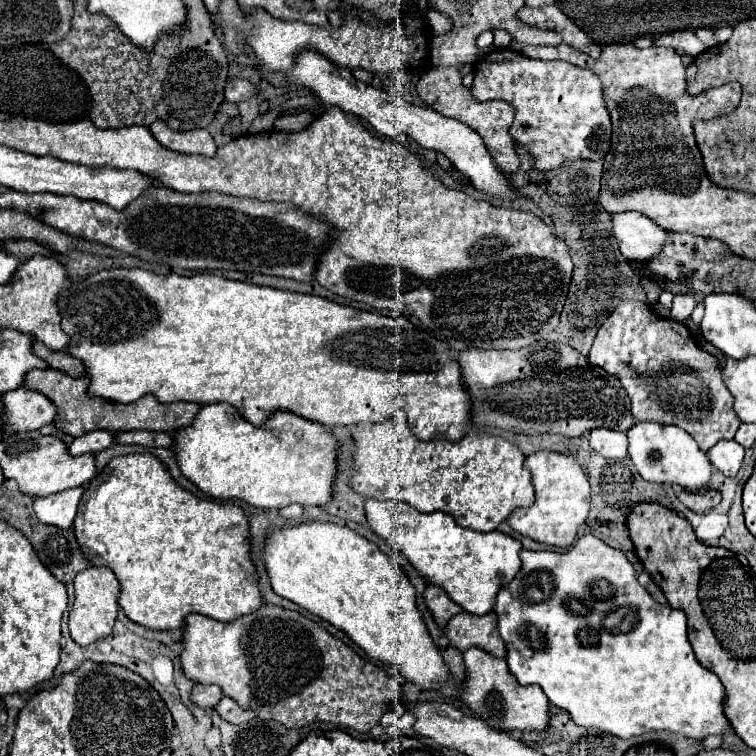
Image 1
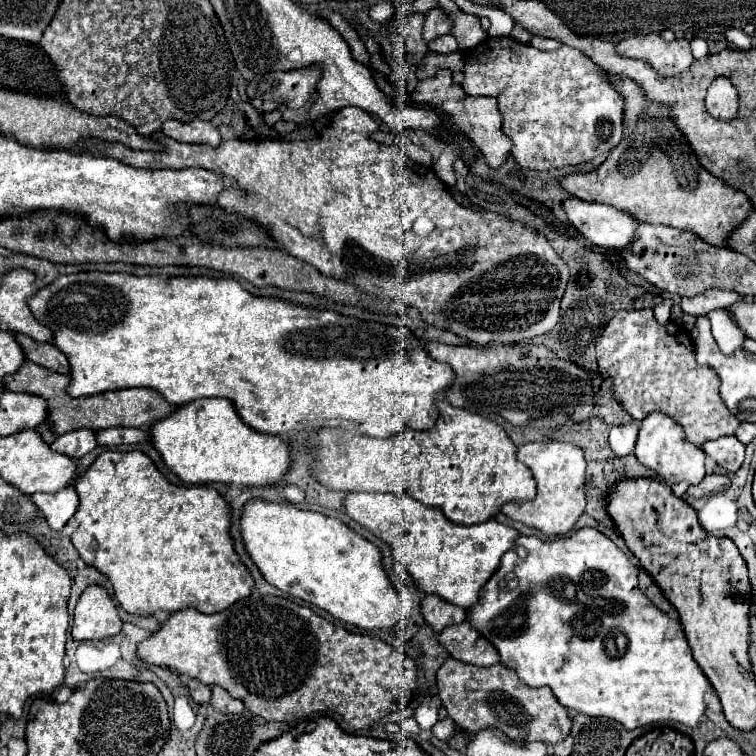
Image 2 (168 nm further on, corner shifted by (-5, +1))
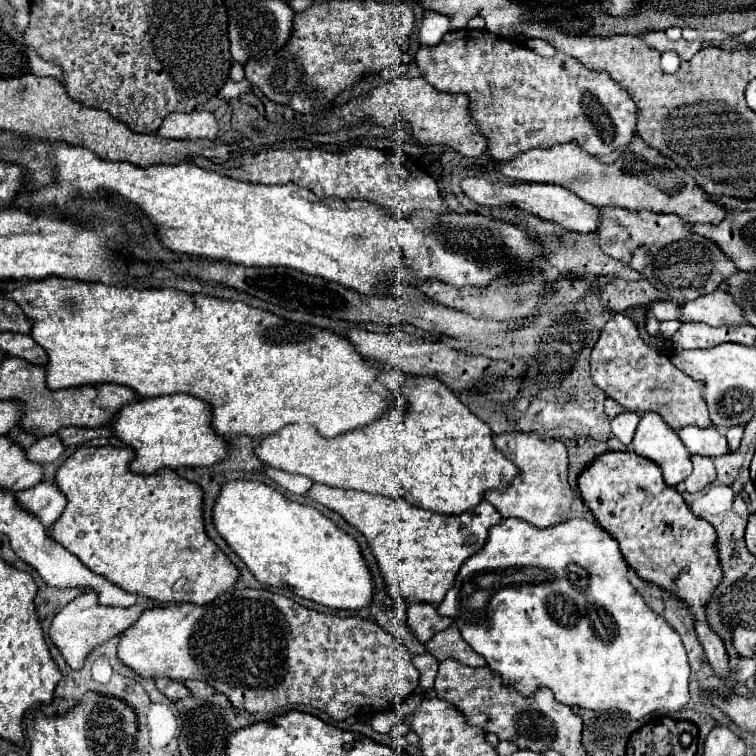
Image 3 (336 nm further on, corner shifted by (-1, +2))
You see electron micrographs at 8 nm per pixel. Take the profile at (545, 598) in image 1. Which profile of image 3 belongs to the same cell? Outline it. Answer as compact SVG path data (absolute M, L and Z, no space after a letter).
M507 518L507 520L501 520L501 524L497 524L493 530L489 530L489 542L485 544L485 550L481 550L477 556L473 556L473 558L469 558L469 562L465 562L465 568L461 568L455 578L455 586L447 592L445 600L437 606L437 610L439 610L439 614L453 618L463 634L463 640L477 654L481 654L487 660L487 664L493 672L499 672L505 682L513 682L517 686L517 690L521 690L521 694L525 694L525 696L533 694L533 688L547 686L553 690L555 700L561 704L577 706L577 708L585 708L585 710L597 710L597 712L619 710L619 712L629 714L631 720L639 720L655 710L679 712L691 700L689 662L687 662L683 642L681 642L679 634L665 622L665 618L655 614L643 602L641 594L637 594L637 590L629 584L629 580L625 576L627 572L629 572L629 566L627 566L625 558L621 556L619 544L611 538L609 532L605 532L595 522L589 522L585 518L571 518L563 524L553 526L553 528L539 530L539 528L531 526L529 522L523 522L517 518Z

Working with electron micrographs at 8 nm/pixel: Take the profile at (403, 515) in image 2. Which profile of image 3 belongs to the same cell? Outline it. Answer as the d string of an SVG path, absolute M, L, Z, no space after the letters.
M313 484L307 496L343 516L367 538L385 576L385 591L389 596L431 602L435 606L441 604L447 590L453 588L455 576L465 560L483 548L489 538L489 528L501 520L499 512L489 502L483 502L477 510L447 516L421 510L401 498L395 500L359 490L331 488L325 484Z

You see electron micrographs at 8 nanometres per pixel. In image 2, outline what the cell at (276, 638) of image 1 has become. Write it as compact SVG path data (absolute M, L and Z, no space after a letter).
M251 591L247 599L213 615L199 613L197 609L169 613L167 621L161 623L149 639L137 645L137 657L149 665L173 669L205 685L221 685L231 697L241 699L253 715L281 723L297 723L311 715L335 713L353 729L369 729L375 719L407 705L417 689L415 661L385 641L363 633L351 633L315 615L305 605L277 595L259 595L257 591Z

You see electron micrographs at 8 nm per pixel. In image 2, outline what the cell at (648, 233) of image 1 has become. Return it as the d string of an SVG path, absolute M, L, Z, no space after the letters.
M569 197L561 203L571 225L593 245L599 247L627 247L639 225L635 217L615 207L589 203L577 197Z

